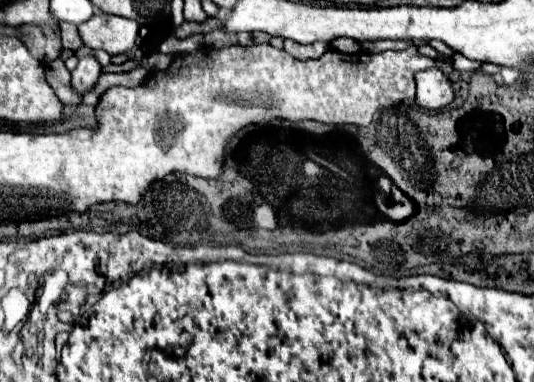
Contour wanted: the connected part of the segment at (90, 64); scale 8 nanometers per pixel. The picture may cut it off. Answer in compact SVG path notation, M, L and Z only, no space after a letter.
M85 56L79 60L77 68L71 72L71 84L81 94L85 90L91 90L101 74L101 64L95 56Z

